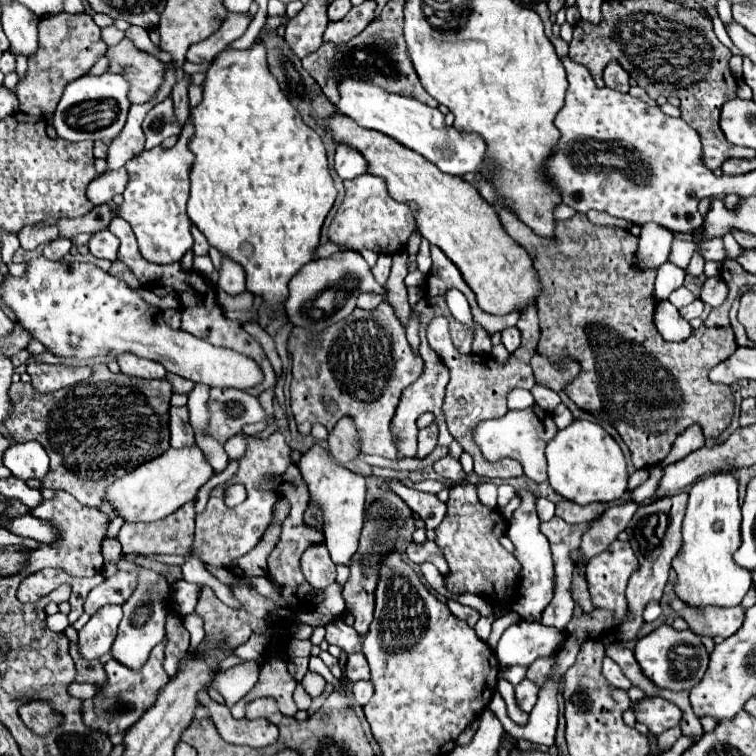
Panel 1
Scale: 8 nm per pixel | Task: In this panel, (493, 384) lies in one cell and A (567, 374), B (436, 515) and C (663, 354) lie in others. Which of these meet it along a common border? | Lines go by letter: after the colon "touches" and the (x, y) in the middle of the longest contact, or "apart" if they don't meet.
A: touches (532, 369)
B: apart
C: touches (538, 326)

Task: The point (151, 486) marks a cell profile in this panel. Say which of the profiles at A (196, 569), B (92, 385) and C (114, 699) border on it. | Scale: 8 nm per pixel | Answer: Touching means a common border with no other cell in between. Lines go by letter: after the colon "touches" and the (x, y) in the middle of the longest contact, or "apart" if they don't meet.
A: apart
B: touches (147, 461)
C: apart

